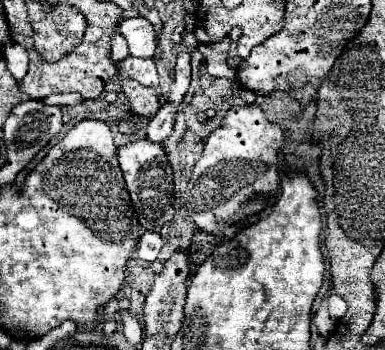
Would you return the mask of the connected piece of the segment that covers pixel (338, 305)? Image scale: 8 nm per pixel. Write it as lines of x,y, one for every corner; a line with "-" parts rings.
335,292
329,294
329,312
331,312
331,316
337,318
337,320
343,318
345,312
347,312
347,302
345,302
341,296
337,296

